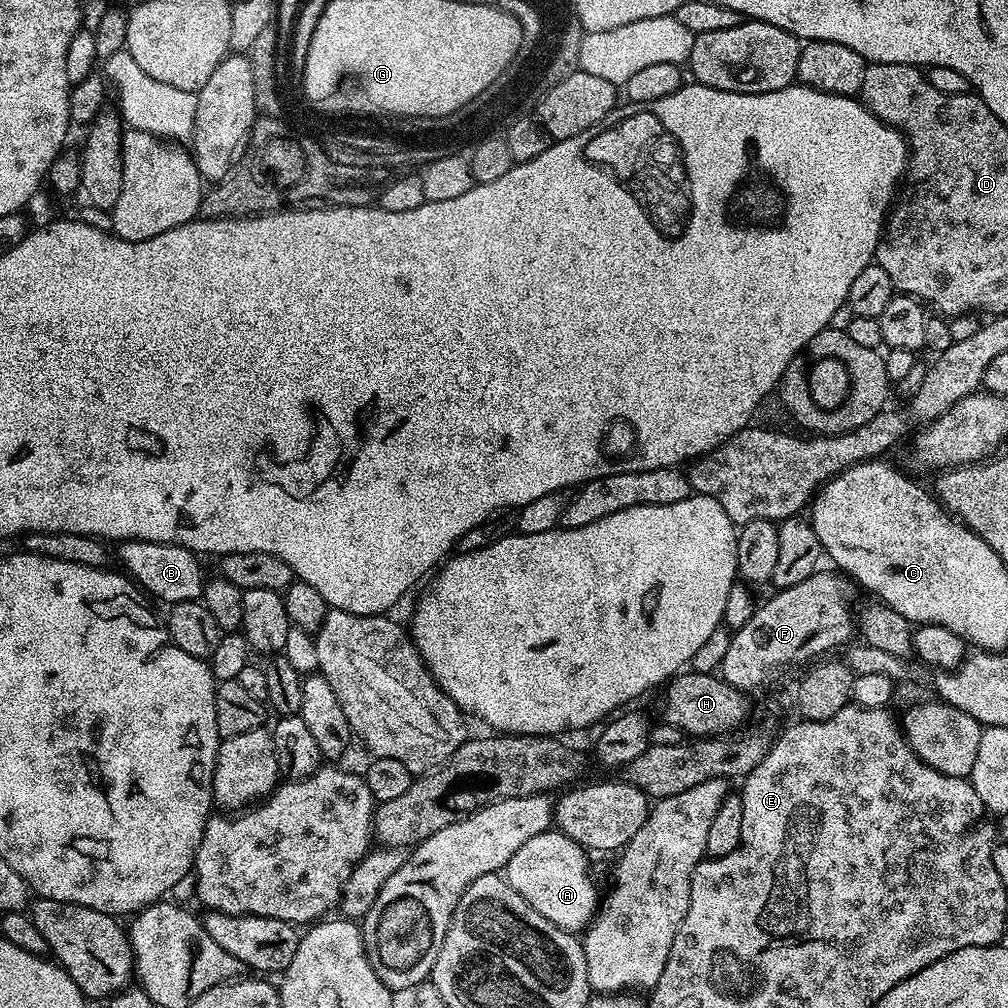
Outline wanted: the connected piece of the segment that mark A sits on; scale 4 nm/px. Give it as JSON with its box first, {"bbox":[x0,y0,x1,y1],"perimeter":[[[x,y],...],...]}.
{"bbox":[506,830,598,934],"perimeter":[[[547,830],[514,850],[506,865],[506,879],[511,888],[518,890],[518,894],[542,914],[542,918],[550,918],[550,922],[562,930],[580,934],[591,923],[598,907],[596,888],[588,873],[588,856],[589,853],[565,832]]]}

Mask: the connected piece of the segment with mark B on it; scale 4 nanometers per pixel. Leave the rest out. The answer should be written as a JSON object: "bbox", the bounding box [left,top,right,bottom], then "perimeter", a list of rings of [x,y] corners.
{"bbox":[119,540,206,606],"perimeter":[[[126,540],[119,545],[119,548],[121,564],[119,567],[147,595],[149,592],[150,595],[165,600],[165,605],[168,606],[200,600],[203,597],[206,574],[200,569],[201,557],[197,553],[180,544],[163,544],[145,540]]]}

